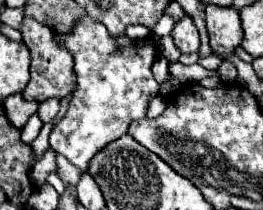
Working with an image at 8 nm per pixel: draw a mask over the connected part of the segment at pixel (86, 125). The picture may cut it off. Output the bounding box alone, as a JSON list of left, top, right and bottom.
[51,17,159,171]

